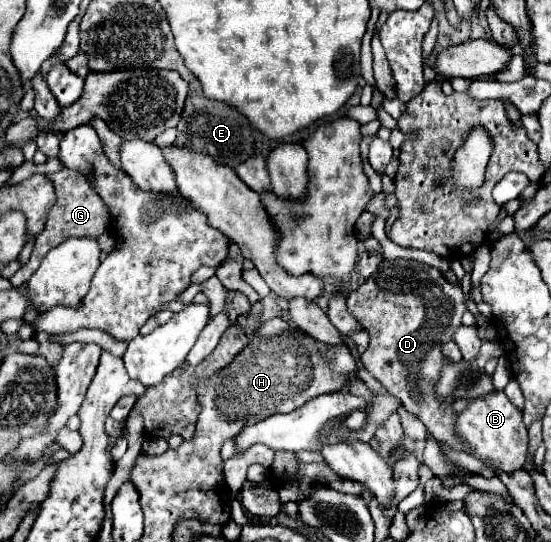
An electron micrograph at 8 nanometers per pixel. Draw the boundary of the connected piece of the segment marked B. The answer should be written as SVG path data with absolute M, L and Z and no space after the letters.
M496 391L492 397L482 397L480 401L468 403L468 407L454 421L454 433L472 457L494 471L500 469L512 475L524 467L528 451L528 429L522 423L522 411L508 401L504 391Z

